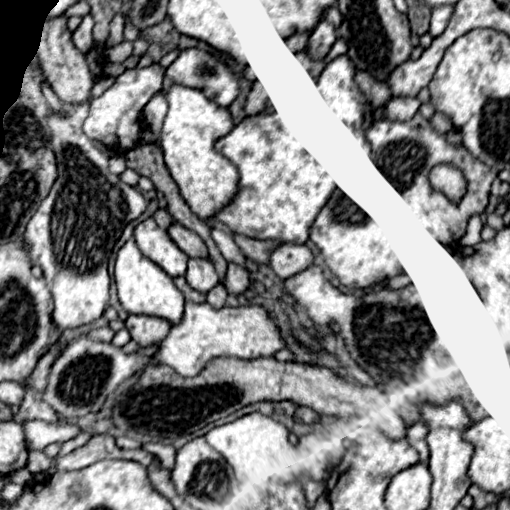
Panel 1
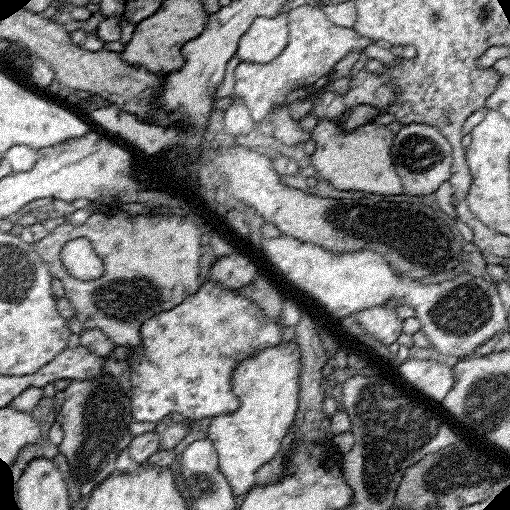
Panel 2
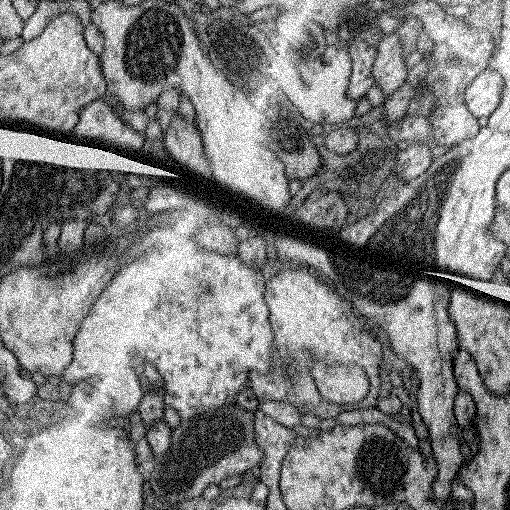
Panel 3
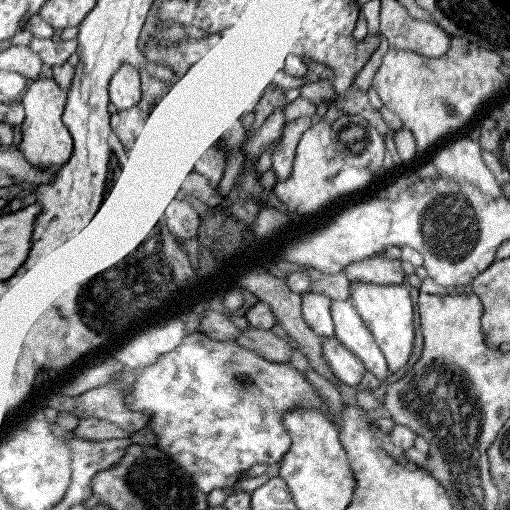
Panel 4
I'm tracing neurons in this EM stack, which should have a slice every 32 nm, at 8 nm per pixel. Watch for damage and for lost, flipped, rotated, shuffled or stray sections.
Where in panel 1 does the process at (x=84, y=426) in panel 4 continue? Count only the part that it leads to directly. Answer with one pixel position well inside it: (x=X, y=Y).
(x=401, y=107)

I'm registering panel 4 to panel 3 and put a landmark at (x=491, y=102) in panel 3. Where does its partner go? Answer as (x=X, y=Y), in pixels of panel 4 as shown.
(x=114, y=88)

